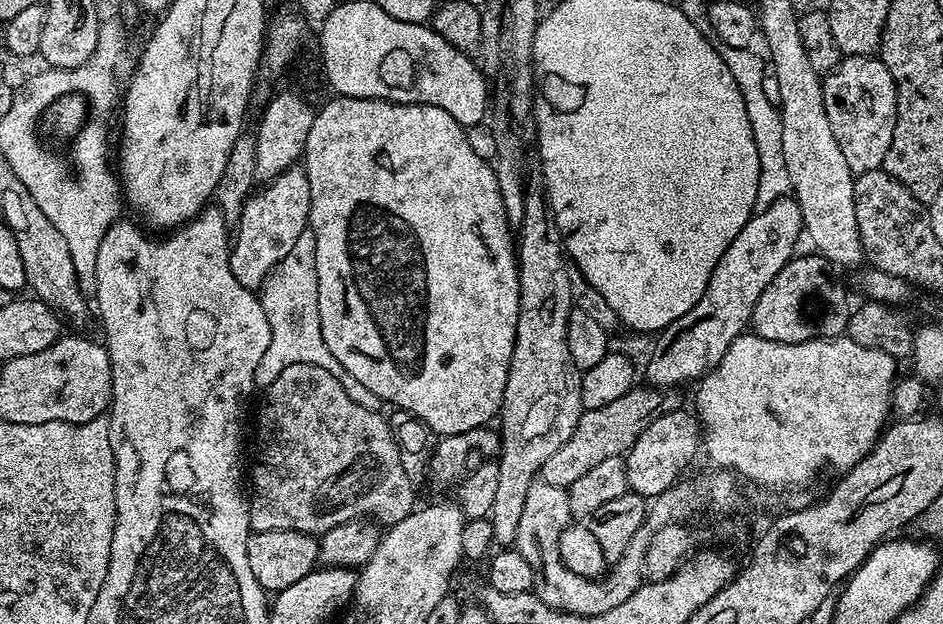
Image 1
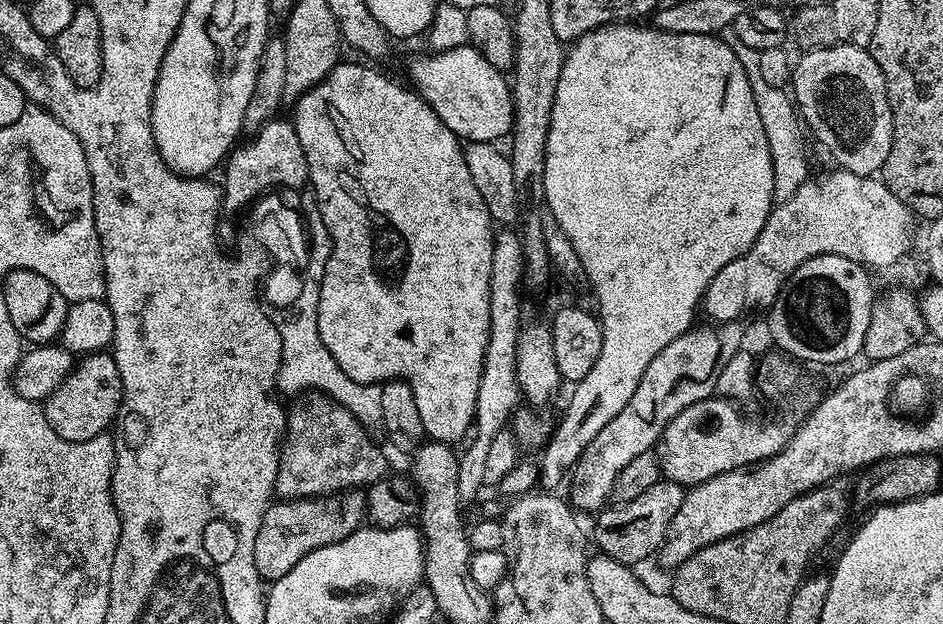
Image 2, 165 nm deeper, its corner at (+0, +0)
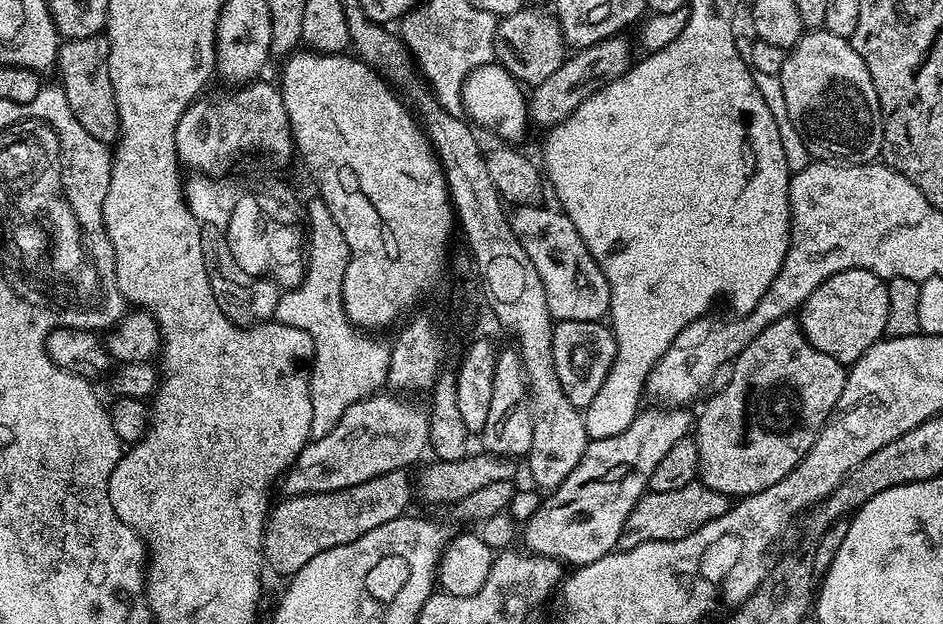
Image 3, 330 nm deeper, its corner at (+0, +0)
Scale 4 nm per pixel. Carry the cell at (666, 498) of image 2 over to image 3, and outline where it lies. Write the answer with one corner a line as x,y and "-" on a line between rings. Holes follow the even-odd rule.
699,482
682,486
682,490
670,490
666,494
648,492
640,497
634,510
630,510
616,547
623,550
642,546
642,542
670,542
678,538
686,538
706,522
714,518
722,518
722,514
726,514
729,507
729,497
723,496
718,490
710,490

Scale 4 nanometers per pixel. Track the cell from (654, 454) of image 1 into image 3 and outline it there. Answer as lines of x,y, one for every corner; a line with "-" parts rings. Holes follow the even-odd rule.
795,315
784,316
774,322
774,326
766,326
766,330
762,330
762,334
758,334
758,338
754,338
746,350
736,355
730,382
726,382
724,388
713,391
703,401
705,404
700,417
697,420
695,417
699,483
710,490
718,490
723,496
743,498
766,490
766,486
774,486
774,482
782,482
782,478
786,478
786,474
790,474
790,470
802,462
810,446
814,446
842,395
847,376
845,365
830,358
830,354
822,354
810,346

